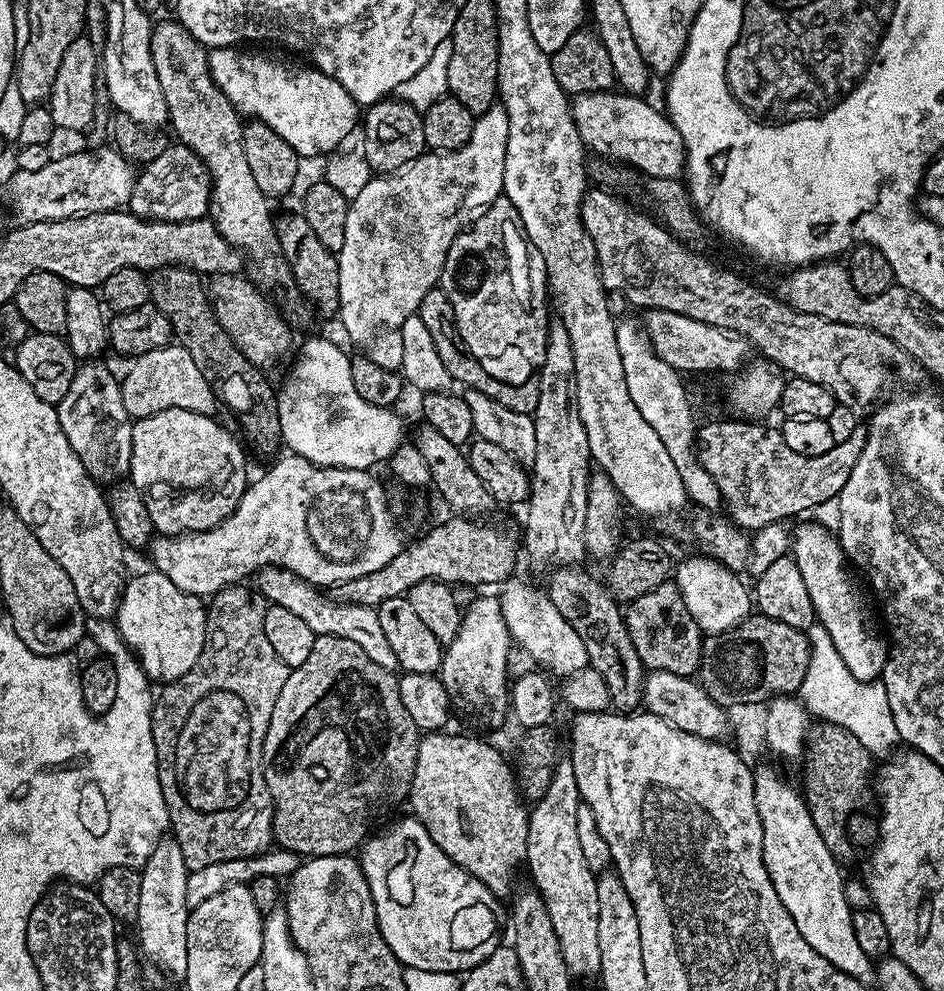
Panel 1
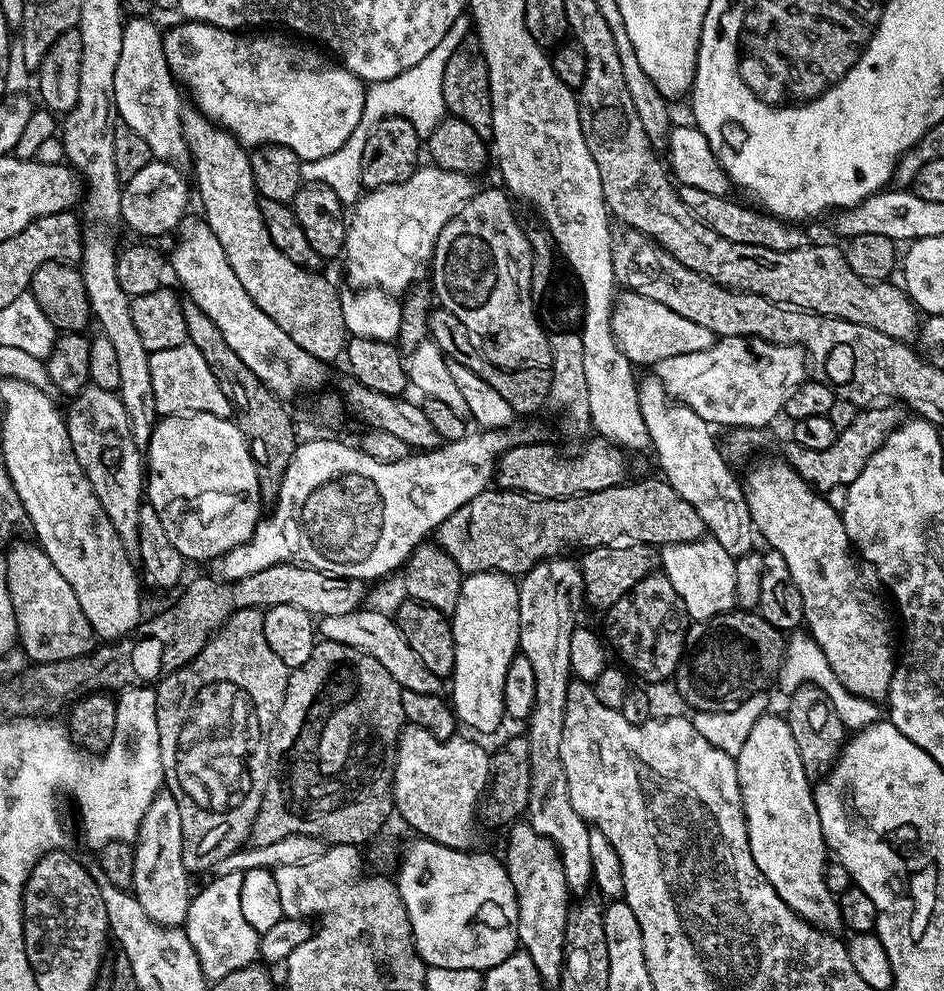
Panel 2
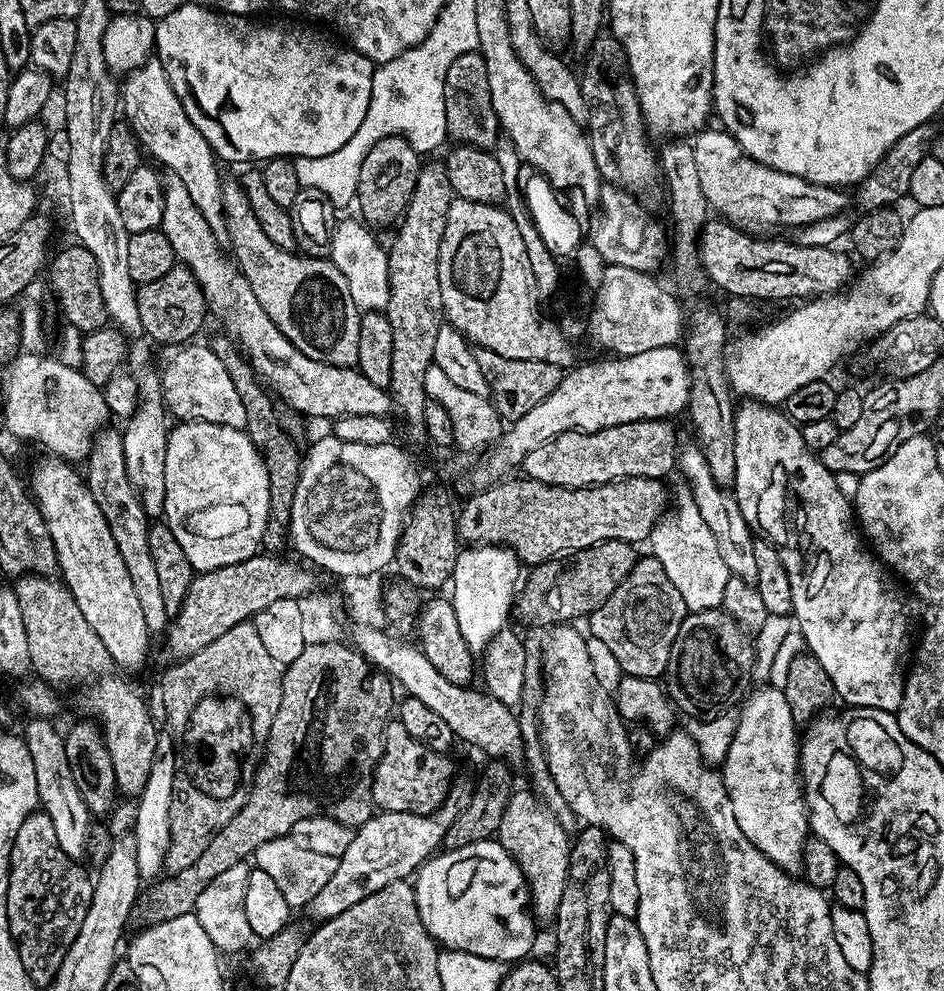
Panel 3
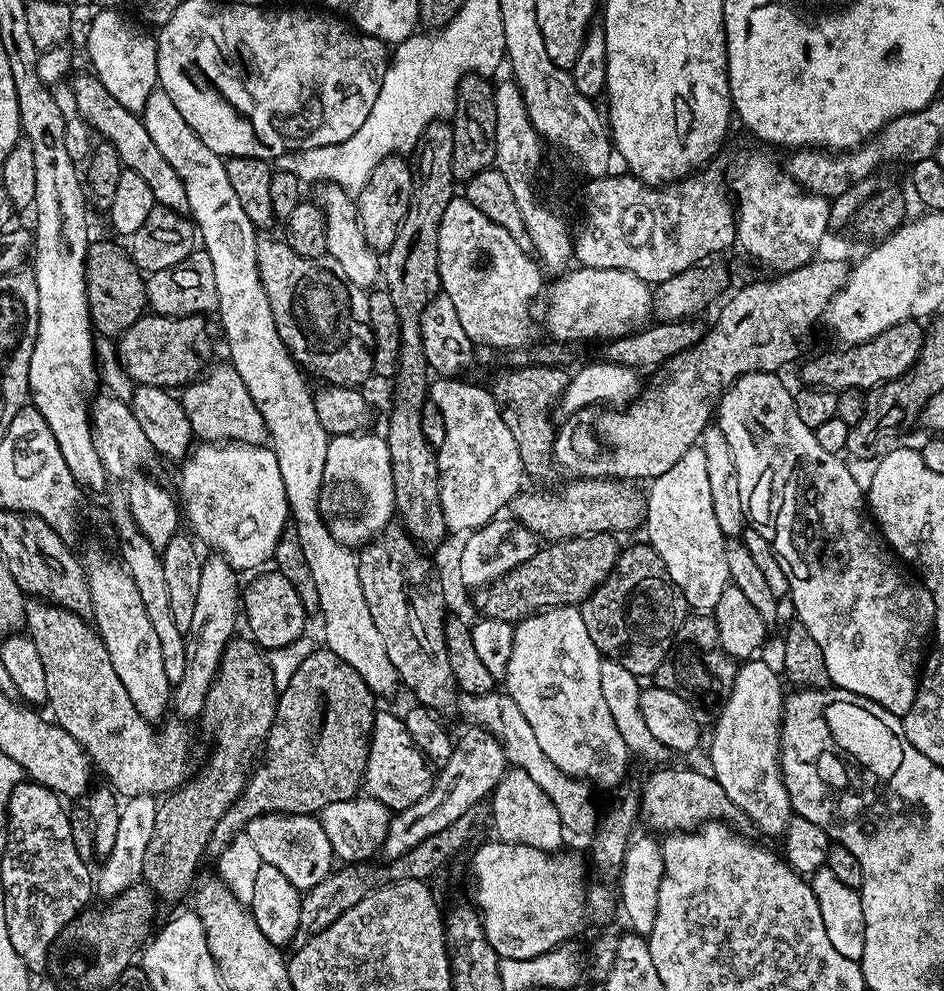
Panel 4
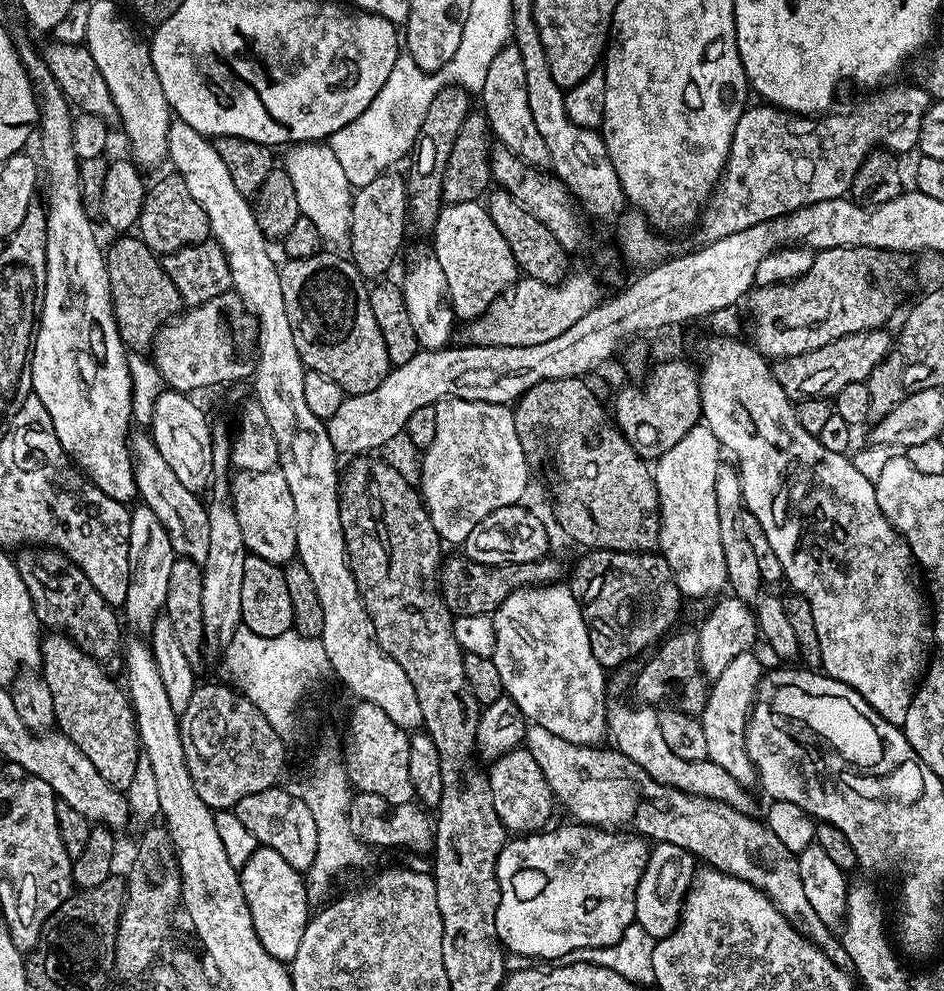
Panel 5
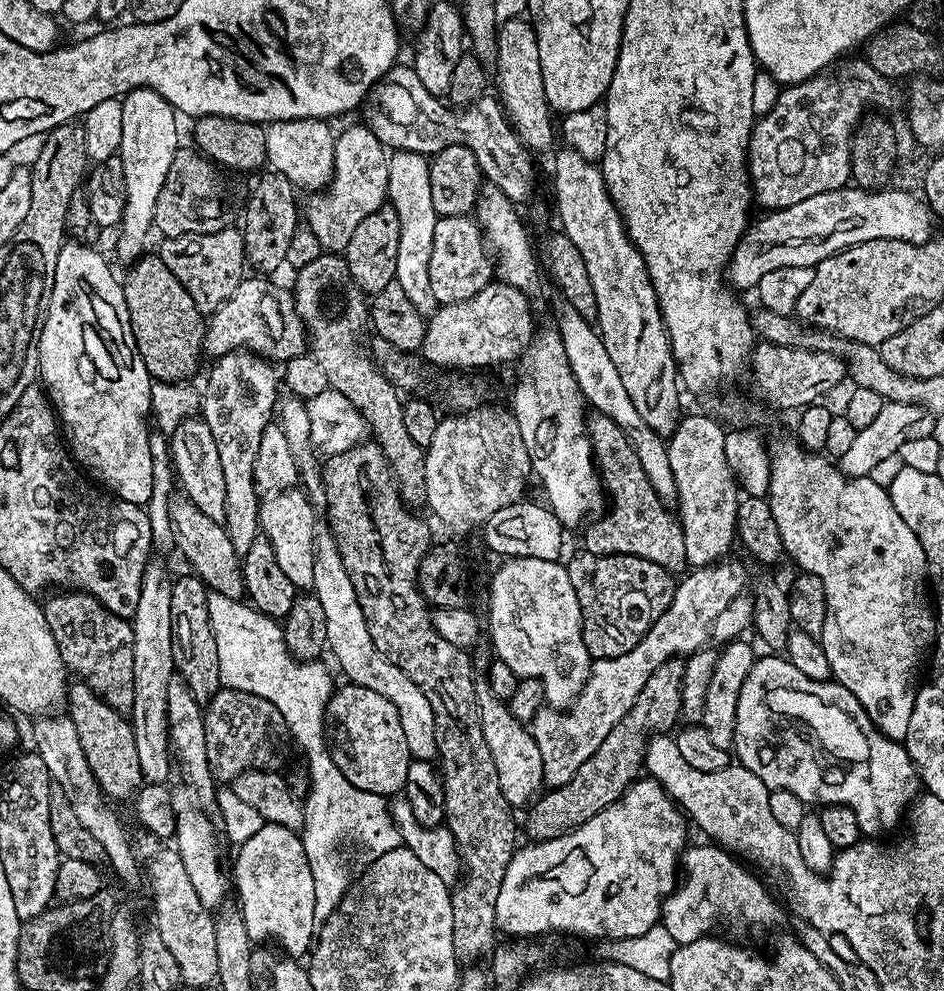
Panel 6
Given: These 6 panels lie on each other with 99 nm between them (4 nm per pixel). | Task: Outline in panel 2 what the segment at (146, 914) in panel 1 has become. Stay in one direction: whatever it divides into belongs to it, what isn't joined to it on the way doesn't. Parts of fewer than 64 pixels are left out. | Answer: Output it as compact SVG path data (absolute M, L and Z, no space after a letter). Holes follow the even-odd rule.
M166 788L157 792L146 818L134 841L134 878L131 891L146 914L156 924L183 925L188 913L188 867L182 862L182 817L178 814L178 802Z

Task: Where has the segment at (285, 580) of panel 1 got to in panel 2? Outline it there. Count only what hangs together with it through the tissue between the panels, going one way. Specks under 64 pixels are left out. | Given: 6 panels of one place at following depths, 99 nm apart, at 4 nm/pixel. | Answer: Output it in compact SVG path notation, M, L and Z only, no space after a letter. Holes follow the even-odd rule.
M357 610L338 617L325 616L319 621L318 632L323 639L354 646L370 654L370 658L378 658L378 662L382 662L382 666L390 670L392 677L404 690L418 690L418 694L437 694L441 691L441 677L435 676L430 670L426 670L426 666L422 666L418 654L410 650L410 642L406 642L406 638L400 633L400 627L391 615L371 610Z

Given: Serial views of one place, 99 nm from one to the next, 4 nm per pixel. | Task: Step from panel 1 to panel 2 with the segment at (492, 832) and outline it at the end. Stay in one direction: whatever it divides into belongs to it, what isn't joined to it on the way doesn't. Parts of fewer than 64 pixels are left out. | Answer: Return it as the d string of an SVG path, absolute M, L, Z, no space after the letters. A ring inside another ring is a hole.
M408 724L396 744L396 765L392 779L395 811L423 839L447 848L468 850L476 840L478 809L488 791L492 775L489 749L475 744L467 735L439 740L430 730Z

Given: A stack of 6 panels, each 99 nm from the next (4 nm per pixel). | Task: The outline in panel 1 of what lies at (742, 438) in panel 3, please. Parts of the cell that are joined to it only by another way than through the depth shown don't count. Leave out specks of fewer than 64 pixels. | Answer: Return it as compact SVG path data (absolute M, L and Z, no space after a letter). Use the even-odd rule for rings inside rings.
M808 522L800 529L795 529L790 555L798 570L802 570L810 602L814 602L816 619L826 626L826 634L830 634L830 642L834 642L834 650L838 650L846 670L850 670L850 674L859 680L879 681L884 675L888 644L876 637L876 624L872 621L868 600L863 590L852 581L848 573L849 565L839 543L826 530Z

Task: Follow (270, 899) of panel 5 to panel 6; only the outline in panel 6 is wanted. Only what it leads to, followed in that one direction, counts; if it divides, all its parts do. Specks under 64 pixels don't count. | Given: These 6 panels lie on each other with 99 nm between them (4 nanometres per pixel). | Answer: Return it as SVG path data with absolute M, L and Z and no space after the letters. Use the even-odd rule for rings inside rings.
M264 823L262 830L239 845L235 852L234 892L236 888L236 896L240 899L238 915L246 922L248 937L253 942L277 940L285 957L307 957L318 925L314 920L313 875L301 837L284 825Z

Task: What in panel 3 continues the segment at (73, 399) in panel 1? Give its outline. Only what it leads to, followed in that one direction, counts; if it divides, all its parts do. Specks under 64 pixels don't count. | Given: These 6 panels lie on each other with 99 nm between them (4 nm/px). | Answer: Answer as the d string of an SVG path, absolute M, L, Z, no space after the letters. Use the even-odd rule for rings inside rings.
M108 431L97 432L90 445L86 456L86 483L90 494L94 494L94 502L98 502L98 510L102 510L102 518L106 518L106 526L110 526L110 534L114 534L114 543L122 554L122 562L126 562L126 571L130 573L130 583L134 586L138 603L142 605L149 633L163 633L169 626L170 618L162 599L158 570L154 567L154 558L150 558L150 517L144 513L142 502L128 477L123 435L119 431Z

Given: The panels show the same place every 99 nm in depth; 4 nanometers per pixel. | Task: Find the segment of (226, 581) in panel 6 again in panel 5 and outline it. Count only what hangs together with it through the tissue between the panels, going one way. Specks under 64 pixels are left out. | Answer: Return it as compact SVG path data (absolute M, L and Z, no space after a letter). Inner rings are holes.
M147 431L131 433L130 451L136 470L136 491L143 507L158 514L162 526L166 526L166 534L170 534L170 546L174 546L177 557L203 566L210 551L210 518L205 501L200 501L201 497L197 493L182 486L174 470L170 470L166 458L158 454L158 446Z

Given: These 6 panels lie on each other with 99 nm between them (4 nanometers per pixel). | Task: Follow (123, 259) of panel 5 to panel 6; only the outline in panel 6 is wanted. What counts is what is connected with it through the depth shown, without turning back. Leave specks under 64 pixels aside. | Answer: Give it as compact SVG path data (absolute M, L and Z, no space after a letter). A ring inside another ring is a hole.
M144 254L131 265L128 277L123 277L126 310L130 314L130 326L134 334L136 352L146 362L146 370L152 375L153 381L162 384L178 384L191 381L191 376L200 368L200 356L205 355L204 333L206 331L205 313L199 312L194 306L194 298L186 294L186 286L170 274L170 266L162 262L159 254Z

